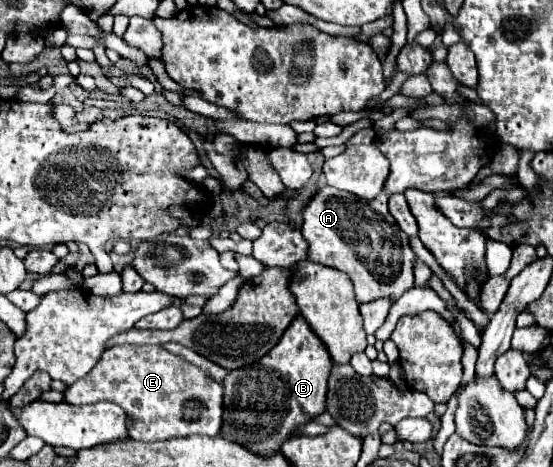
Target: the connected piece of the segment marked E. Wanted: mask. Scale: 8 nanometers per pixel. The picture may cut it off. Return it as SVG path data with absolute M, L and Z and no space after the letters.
M116 345L106 349L90 375L68 387L66 401L72 405L112 401L124 407L128 413L130 439L144 443L170 439L174 435L218 435L222 427L222 385L206 375L200 367L188 363L184 357L168 353L160 345Z

